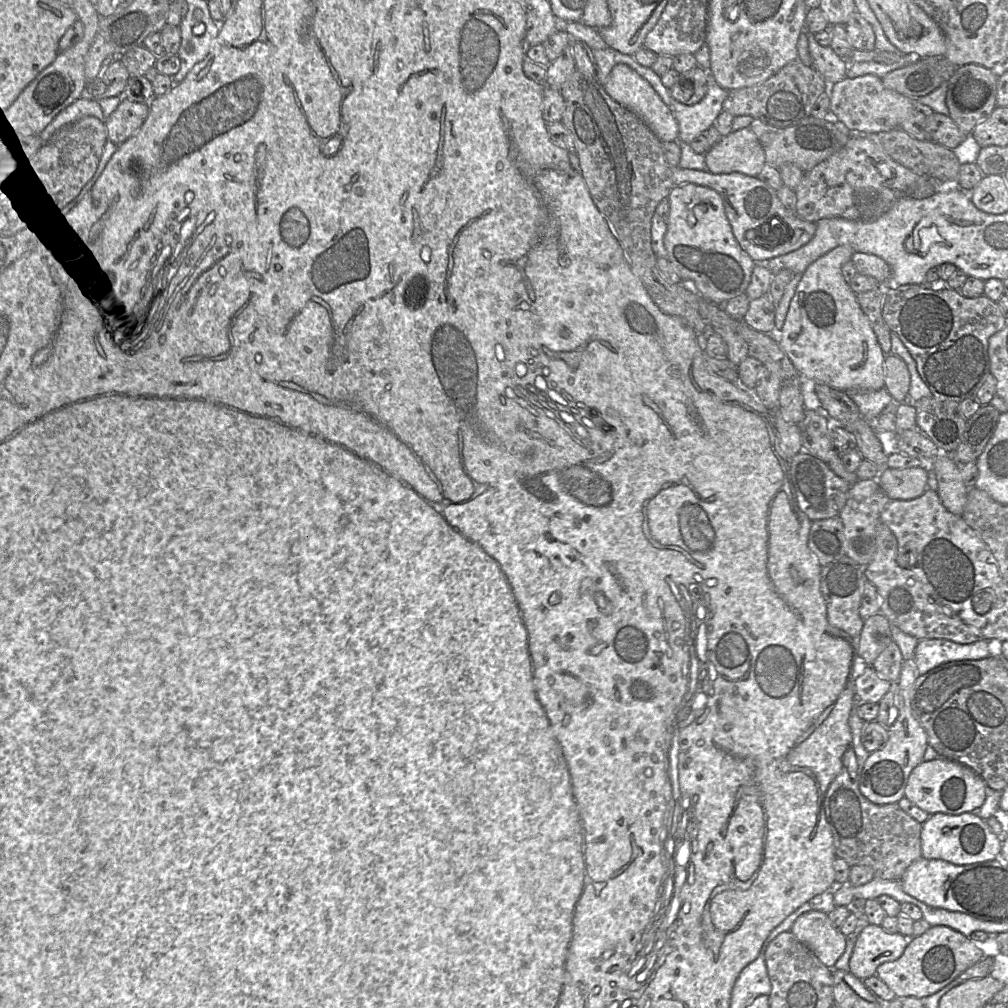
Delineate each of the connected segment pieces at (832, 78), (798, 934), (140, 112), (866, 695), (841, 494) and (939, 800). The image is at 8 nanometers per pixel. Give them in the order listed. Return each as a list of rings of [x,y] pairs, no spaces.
[[[807,32],[809,53],[812,58],[811,66],[820,72],[829,85],[844,79],[848,61],[837,55],[830,46],[821,46],[814,34]]]
[[[820,911],[799,916],[790,932],[830,969],[834,969],[847,943],[847,937],[832,924],[826,913]]]
[[[122,99],[119,106],[105,120],[107,139],[120,145],[132,137],[149,114],[149,104]]]
[[[863,665],[854,680],[856,702],[879,703],[890,690],[891,682],[881,677],[872,666]]]
[[[801,451],[789,462],[790,480],[799,508],[811,521],[838,516],[848,498],[850,484],[820,459]]]
[[[944,758],[923,761],[910,773],[904,797],[929,815],[959,815],[981,807],[988,792],[985,781],[971,768]]]

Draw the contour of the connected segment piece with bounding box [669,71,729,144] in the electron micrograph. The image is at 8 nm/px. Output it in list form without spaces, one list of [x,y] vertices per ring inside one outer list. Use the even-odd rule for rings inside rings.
[[[707,72],[708,90],[704,98],[693,105],[671,100],[670,110],[679,126],[679,140],[690,144],[700,133],[707,131],[723,111],[723,103],[729,91],[723,89]]]

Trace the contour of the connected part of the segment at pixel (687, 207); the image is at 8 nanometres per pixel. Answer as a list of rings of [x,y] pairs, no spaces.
[[[690,183],[674,186],[668,199],[670,211],[664,245],[667,259],[682,283],[717,305],[746,293],[756,263],[737,242],[721,195],[712,188]]]

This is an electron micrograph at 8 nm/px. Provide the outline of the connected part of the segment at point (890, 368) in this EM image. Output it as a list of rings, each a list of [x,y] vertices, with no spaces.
[[[886,354],[883,373],[884,388],[895,401],[902,403],[910,387],[910,373],[906,363],[894,354]]]

